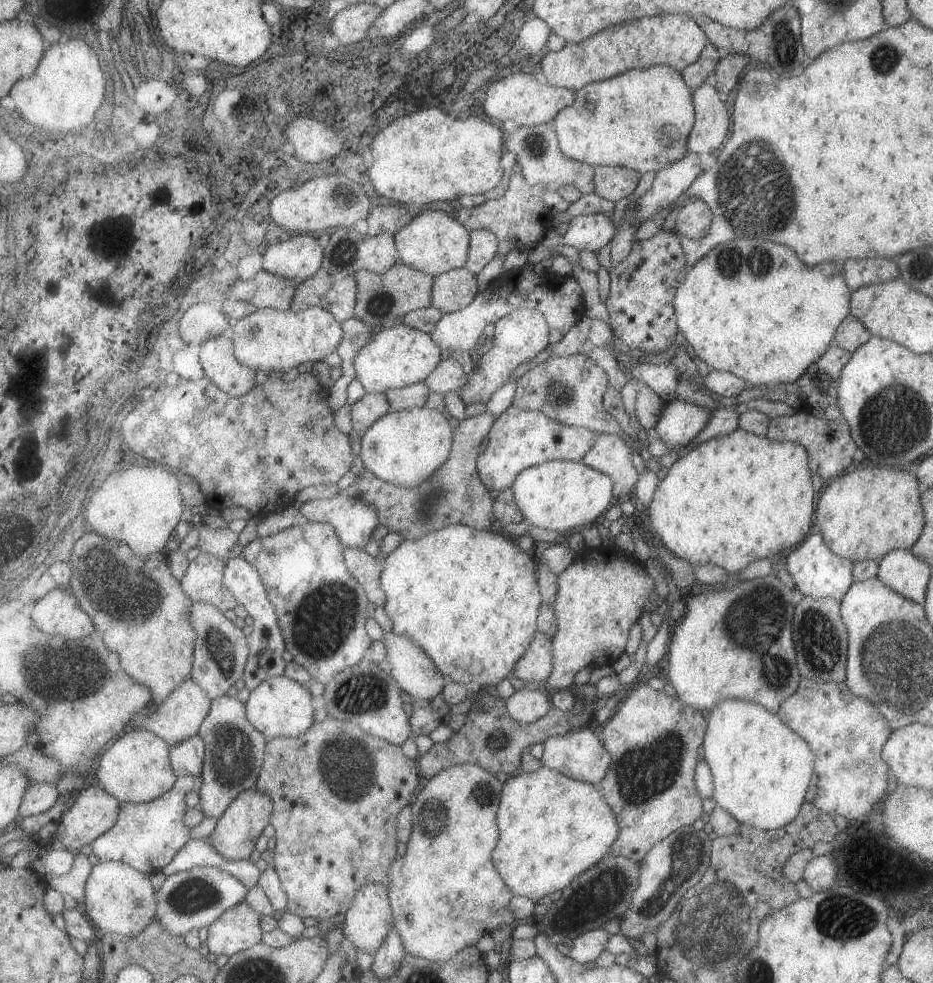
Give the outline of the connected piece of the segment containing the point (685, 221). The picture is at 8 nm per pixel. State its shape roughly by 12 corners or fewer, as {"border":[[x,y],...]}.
{"border":[[697,198],[680,209],[678,234],[698,240],[710,232],[712,209]]}

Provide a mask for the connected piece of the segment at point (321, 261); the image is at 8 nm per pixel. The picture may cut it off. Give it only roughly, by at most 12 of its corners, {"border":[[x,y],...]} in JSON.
{"border":[[319,235],[266,250],[265,270],[304,283],[324,269]]}

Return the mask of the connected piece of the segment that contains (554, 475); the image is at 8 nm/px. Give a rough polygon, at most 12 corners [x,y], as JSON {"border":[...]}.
{"border":[[582,461],[524,470],[526,522],[561,533],[612,504],[614,481]]}

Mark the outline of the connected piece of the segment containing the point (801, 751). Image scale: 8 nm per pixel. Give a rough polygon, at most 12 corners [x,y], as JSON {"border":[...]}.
{"border":[[742,699],[708,714],[713,799],[742,825],[798,816],[815,756]]}

